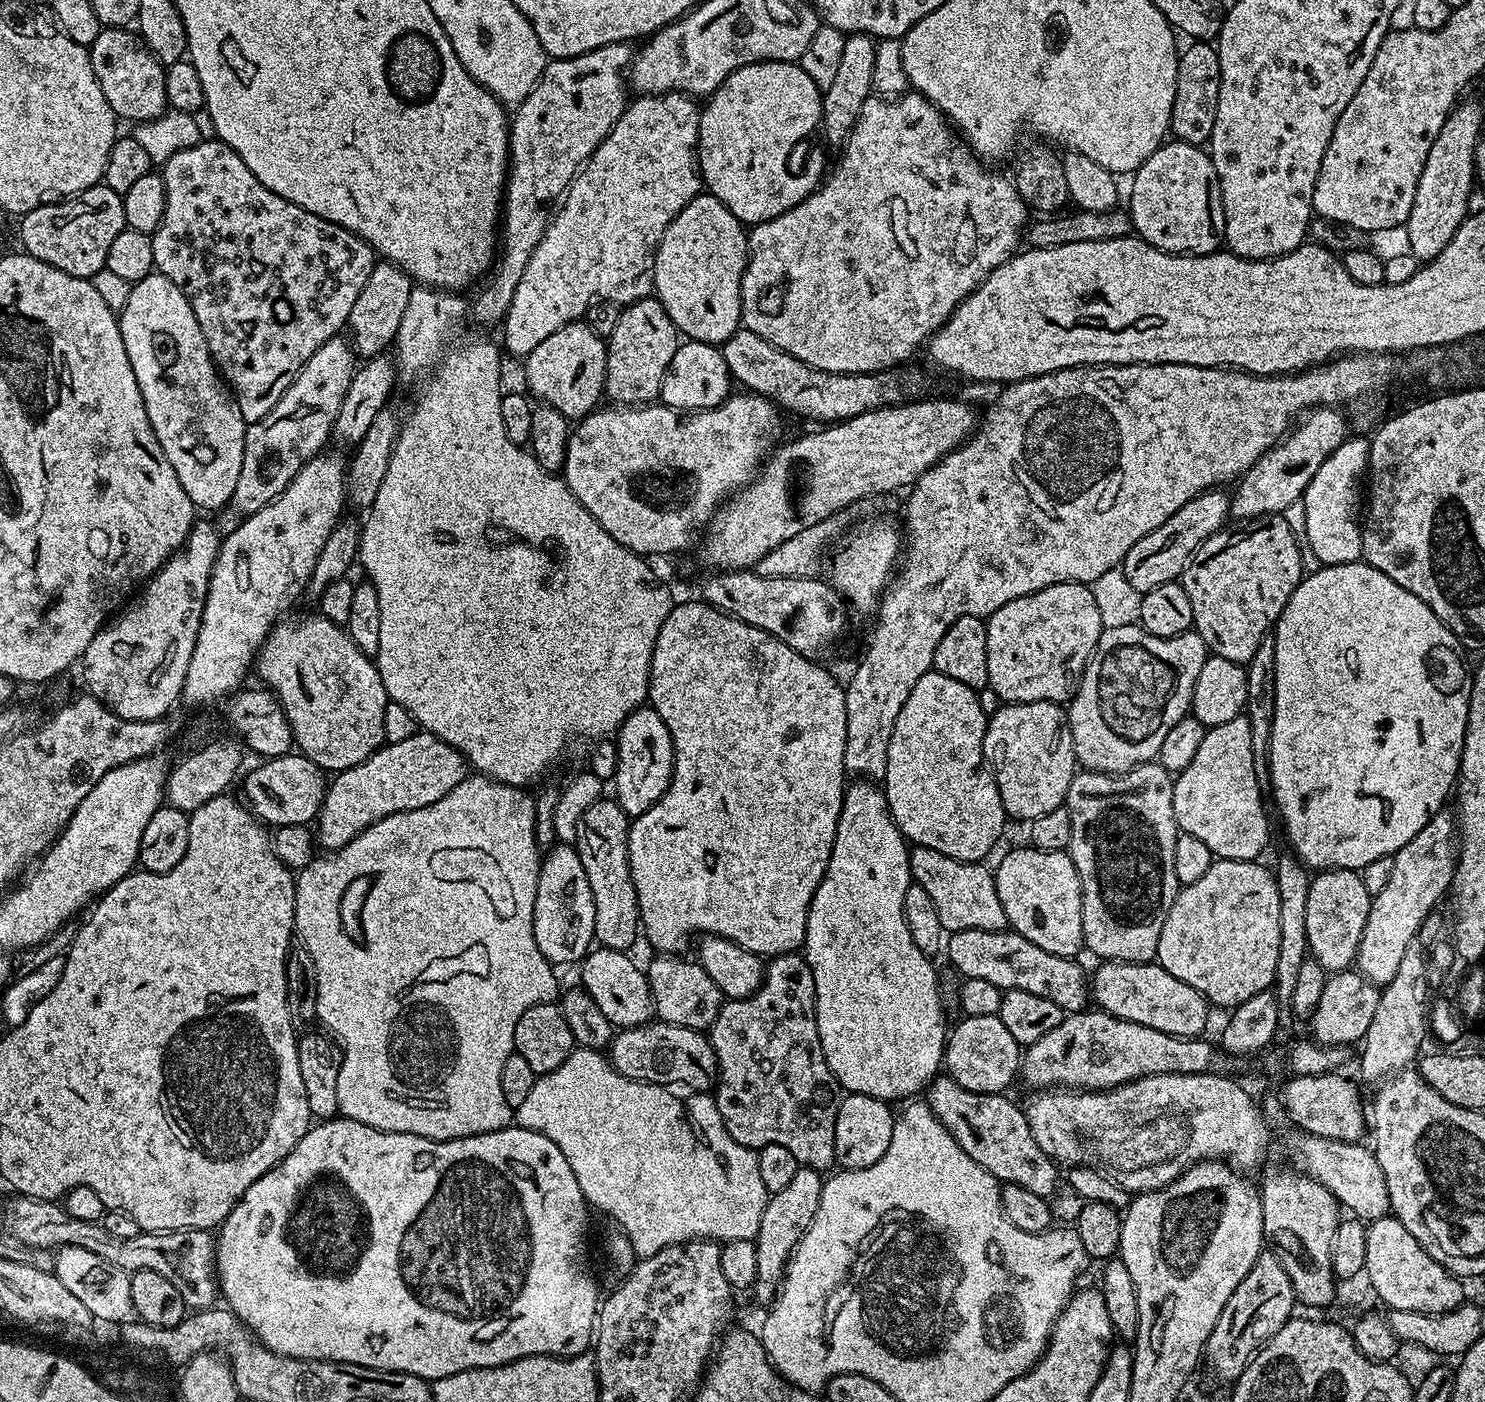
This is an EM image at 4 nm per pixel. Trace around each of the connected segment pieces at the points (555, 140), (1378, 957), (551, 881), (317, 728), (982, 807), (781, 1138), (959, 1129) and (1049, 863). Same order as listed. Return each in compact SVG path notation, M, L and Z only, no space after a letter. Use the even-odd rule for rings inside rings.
M628 42L602 46L598 50L590 50L586 54L578 54L565 60L549 59L542 78L536 83L534 90L530 90L526 102L514 109L508 130L510 163L502 205L502 251L495 261L494 271L487 277L488 285L477 294L476 301L471 301L471 319L476 319L480 324L492 324L495 320L497 323L503 321L510 310L514 290L518 290L518 282L526 270L526 262L530 262L530 254L534 254L538 242L542 242L554 205L568 191L576 173L587 164L606 134L610 134L614 122L618 122L629 103L626 73L633 59L634 48Z
M1441 810L1398 850L1392 857L1394 871L1382 894L1372 897L1370 914L1366 918L1366 930L1362 930L1360 945L1356 951L1355 967L1361 976L1377 986L1391 982L1401 965L1407 943L1422 926L1423 919L1433 912L1440 899L1445 899L1451 889L1452 876L1456 872L1458 825L1453 813Z
M557 843L547 849L546 855L540 861L538 890L534 898L534 942L538 942L538 950L542 950L548 963L553 966L579 965L593 947L594 894L590 894L590 878L586 878L582 858L578 858L575 847L571 844Z
M313 614L305 620L281 619L273 628L268 640L260 647L260 655L254 664L254 672L265 680L288 719L292 728L295 747L310 758L325 773L344 772L350 766L358 766L370 758L385 743L384 719L386 706L390 703L386 686L382 686L380 671L373 657L362 654L354 646L347 627L330 622L324 616Z
M935 670L918 678L914 690L910 690L910 698L906 698L906 706L902 706L901 712L898 713L898 722L894 722L894 730L890 734L890 750L886 754L886 770L882 777L884 797L888 803L892 821L898 826L905 841L911 842L913 845L921 844L930 850L938 850L938 854L946 854L946 858L954 858L967 864L983 861L984 855L999 842L1000 835L1004 832L1006 813L1002 806L1002 798L998 794L998 786L992 779L989 765L984 759L984 735L988 729L988 718L989 713L984 712L980 705L977 689L962 686L962 682L958 682L954 678L946 678L946 674Z
M794 951L771 957L763 969L760 988L753 996L747 996L741 1000L725 999L724 1004L718 1010L718 1018L710 1029L710 1039L712 1049L716 1052L716 1070L718 1073L718 1079L714 1085L716 1105L718 1106L718 1114L722 1114L722 1122L726 1126L730 1138L734 1138L734 1142L753 1150L765 1148L767 1144L786 1146L786 1150L790 1150L790 1154L794 1154L794 1158L798 1158L801 1166L813 1168L814 1171L821 1174L827 1173L829 1171L827 1168L836 1164L834 1122L838 1118L838 1106L842 1099L842 1089L836 1081L836 1075L832 1073L830 1066L824 1061L822 1042L818 1038L818 1022L816 1021L814 974L810 970L810 966L804 961L803 955L799 951Z
M947 1074L937 1075L926 1089L928 1107L974 1162L1002 1184L1022 1186L1036 1195L1051 1197L1058 1188L1059 1167L1038 1146L1023 1109L1006 1097L1003 1093L968 1091Z
M1031 846L1016 848L1001 858L1000 865L995 865L994 875L1011 931L1022 934L1022 938L1034 942L1034 946L1042 946L1050 954L1079 957L1084 948L1082 894L1078 870L1067 851L1043 852Z

